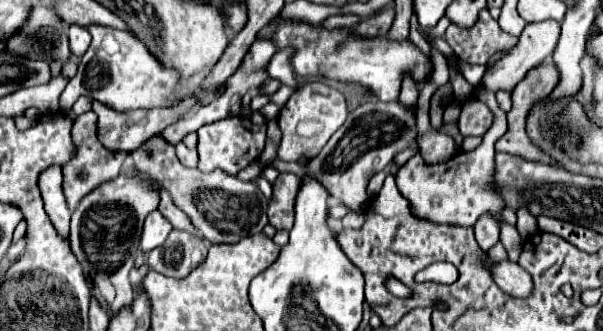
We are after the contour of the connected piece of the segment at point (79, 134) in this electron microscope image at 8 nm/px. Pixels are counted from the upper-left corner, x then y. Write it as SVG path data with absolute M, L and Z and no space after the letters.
M93 110L75 118L73 140L77 144L77 156L63 166L63 194L65 194L67 206L71 208L71 212L77 208L79 200L85 194L89 194L95 186L115 178L121 172L121 166L127 158L127 156L123 156L123 152L107 152L107 148L103 148L103 144L99 144L99 136L95 136L95 112Z

